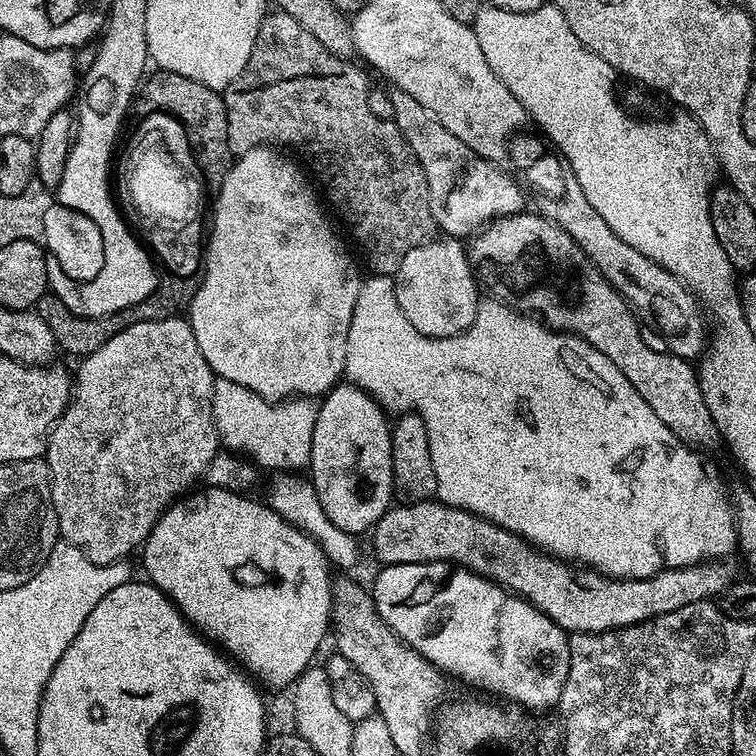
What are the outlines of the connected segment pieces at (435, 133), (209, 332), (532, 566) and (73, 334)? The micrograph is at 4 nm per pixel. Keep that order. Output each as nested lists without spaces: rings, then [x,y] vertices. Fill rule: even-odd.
[[[393,91],[391,119],[395,120],[402,138],[414,150],[426,174],[426,190],[430,198],[430,214],[434,214],[437,229],[448,238],[464,238],[495,220],[498,216],[512,216],[525,211],[524,196],[520,188],[493,161],[477,156],[462,138],[454,138],[442,122],[414,102],[410,94]],[[468,232],[468,233],[467,233]],[[465,235],[465,236],[464,236]]]
[[[261,146],[243,153],[220,183],[215,193],[216,213],[213,216],[211,213],[210,216],[210,235],[207,237],[206,251],[202,257],[200,285],[197,286],[196,293],[192,296],[192,305],[186,313],[186,319],[192,325],[192,333],[198,342],[198,350],[202,350],[202,358],[206,358],[210,370],[219,379],[246,386],[246,390],[273,402],[289,398],[320,398],[336,387],[344,376],[346,338],[350,334],[350,318],[354,318],[354,302],[358,302],[358,290],[362,283],[360,272],[356,269],[347,246],[340,241],[340,236],[332,229],[327,214],[320,209],[322,200],[317,189],[308,185],[308,180],[298,165],[292,160],[287,160],[280,152],[283,151],[272,146]]]
[[[435,498],[397,503],[371,529],[371,536],[372,548],[381,565],[449,561],[529,600],[539,612],[545,612],[569,634],[610,632],[614,628],[641,624],[653,616],[673,612],[698,600],[719,598],[738,576],[735,566],[727,564],[729,561],[724,558],[685,568],[666,568],[646,580],[603,576],[587,566],[577,566],[541,552],[536,545],[515,536],[510,530],[499,528],[461,508],[441,504]]]
[[[165,275],[145,300],[126,310],[115,312],[112,316],[99,316],[98,318],[76,316],[54,294],[45,294],[37,301],[34,308],[39,312],[42,322],[50,326],[50,334],[54,334],[57,349],[61,353],[69,352],[70,355],[76,356],[75,358],[83,358],[101,348],[110,338],[114,338],[114,334],[118,334],[124,328],[129,328],[132,324],[147,320],[165,320],[177,315],[176,307],[179,306],[180,299],[184,296],[184,284],[185,281],[179,276]]]

